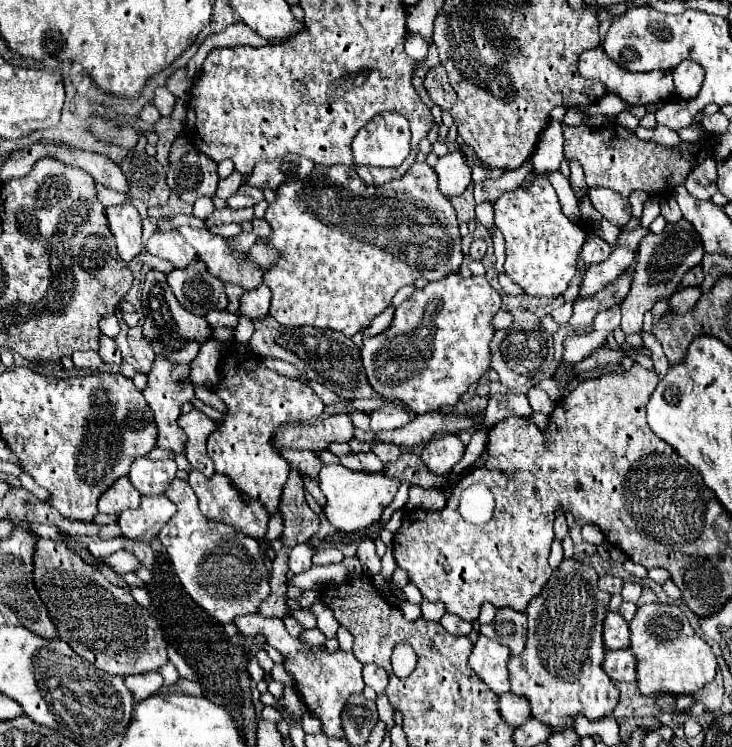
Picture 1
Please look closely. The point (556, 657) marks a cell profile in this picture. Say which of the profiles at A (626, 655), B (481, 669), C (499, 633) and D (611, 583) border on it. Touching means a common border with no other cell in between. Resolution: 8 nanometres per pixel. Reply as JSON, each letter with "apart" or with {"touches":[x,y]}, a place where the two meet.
{"A":{"touches":[605,670]},"B":{"touches":[509,673]},"C":{"touches":[526,636]},"D":{"touches":[601,588]}}

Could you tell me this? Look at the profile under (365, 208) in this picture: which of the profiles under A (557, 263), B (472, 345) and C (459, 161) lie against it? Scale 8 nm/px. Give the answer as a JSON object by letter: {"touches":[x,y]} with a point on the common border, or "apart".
{"A":"apart","B":{"touches":[442,277]},"C":{"touches":[437,183]}}

